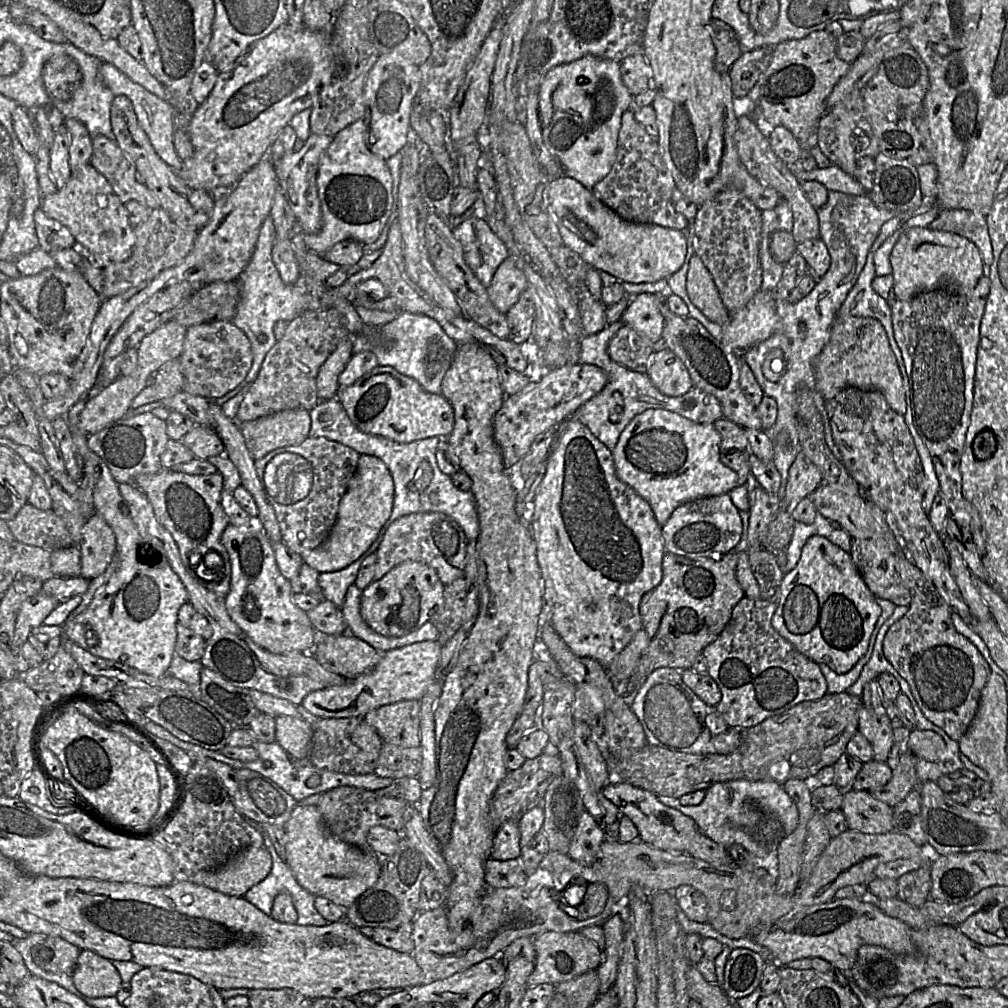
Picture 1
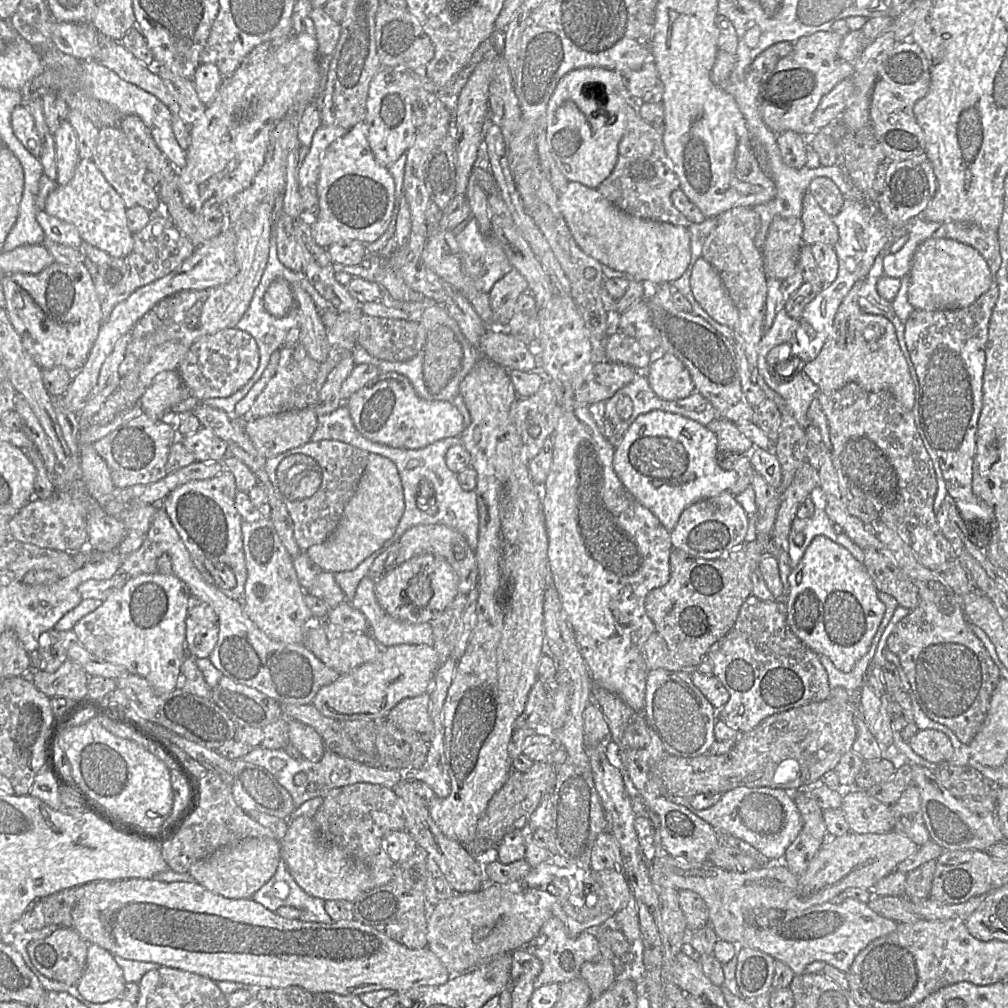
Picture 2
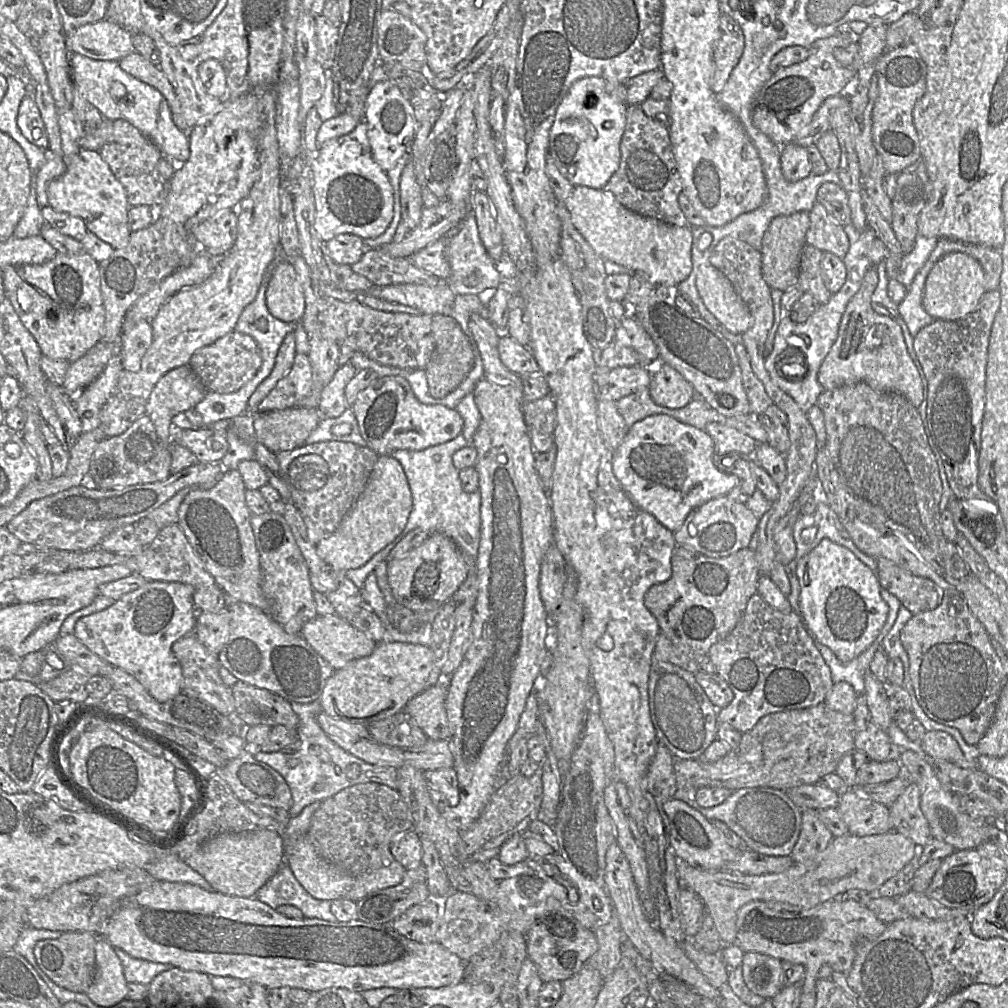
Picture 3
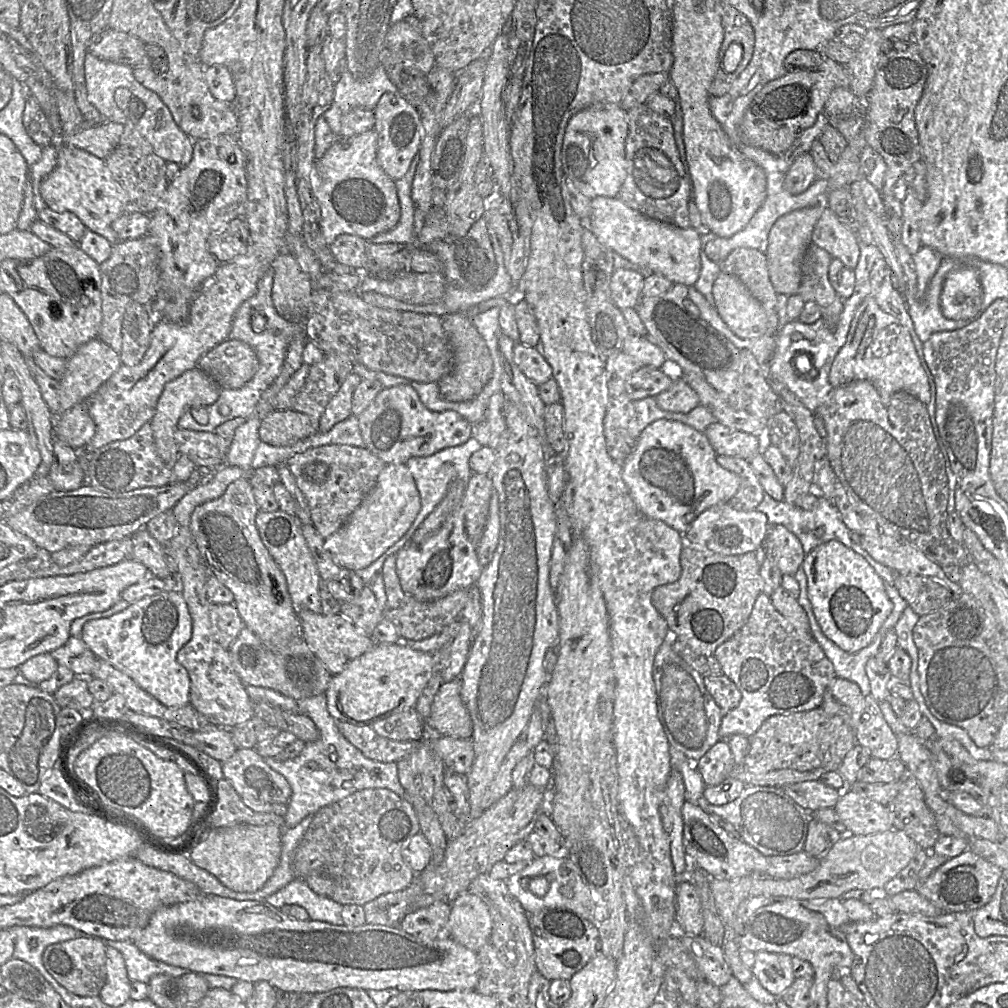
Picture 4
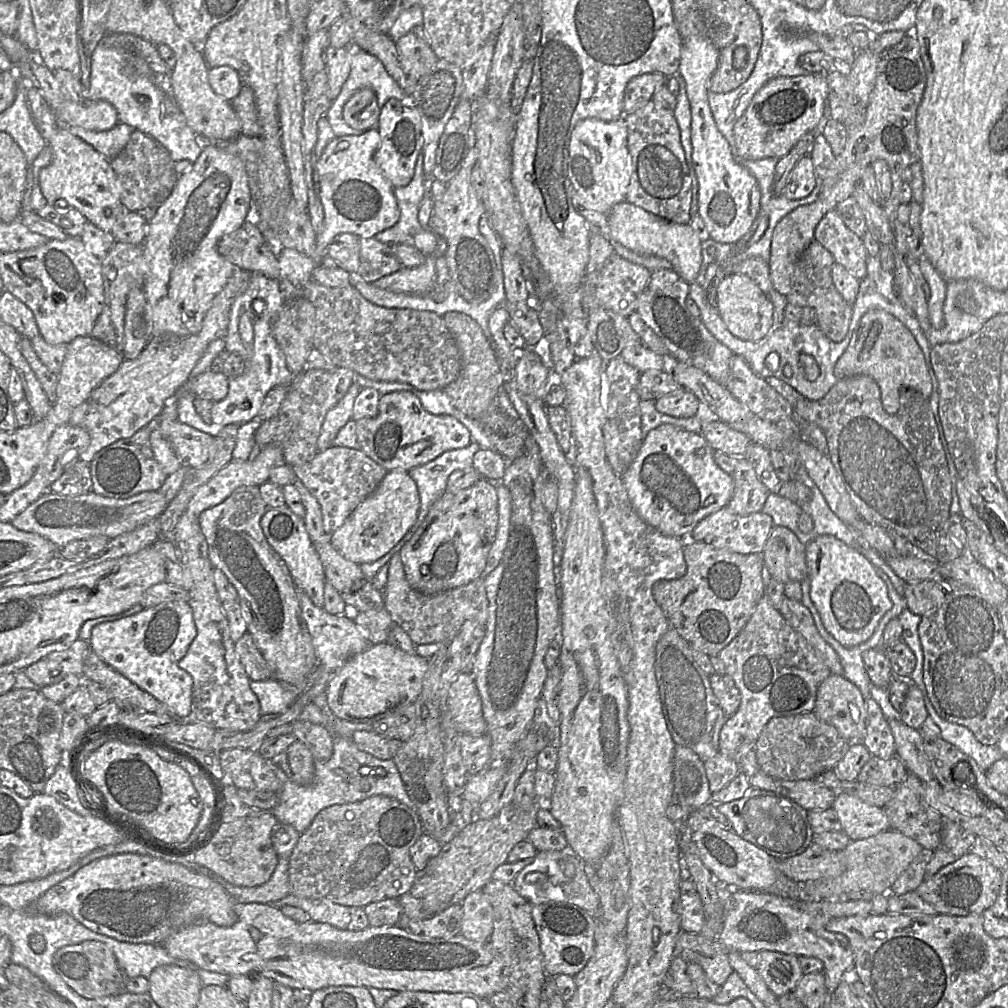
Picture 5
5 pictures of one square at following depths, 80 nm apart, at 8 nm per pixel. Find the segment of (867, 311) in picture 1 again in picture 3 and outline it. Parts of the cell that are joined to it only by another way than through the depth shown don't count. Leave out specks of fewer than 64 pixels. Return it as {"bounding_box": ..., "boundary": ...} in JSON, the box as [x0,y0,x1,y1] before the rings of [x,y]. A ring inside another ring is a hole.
{"bounding_box":[871,260,926,388],"boundary":[[[884,260],[881,261],[877,265],[876,269],[879,280],[878,286],[875,288],[874,292],[871,295],[871,306],[875,312],[890,317],[901,327],[908,353],[920,373],[925,388],[926,379],[922,370],[922,366],[913,348],[913,336],[910,333],[905,321],[899,314],[898,311],[899,304],[894,303],[888,296],[887,286],[889,279],[886,273],[886,262]]]}

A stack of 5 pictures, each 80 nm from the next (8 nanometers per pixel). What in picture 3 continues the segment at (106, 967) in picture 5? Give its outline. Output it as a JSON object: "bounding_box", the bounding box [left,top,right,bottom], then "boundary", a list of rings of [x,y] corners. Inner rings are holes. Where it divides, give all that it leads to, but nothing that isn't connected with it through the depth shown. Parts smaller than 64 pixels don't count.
{"bounding_box":[33,931,98,993],"boundary":[[[68,931],[56,939],[38,941],[33,949],[39,967],[60,987],[85,993],[96,976],[95,945],[98,936],[85,931]]]}

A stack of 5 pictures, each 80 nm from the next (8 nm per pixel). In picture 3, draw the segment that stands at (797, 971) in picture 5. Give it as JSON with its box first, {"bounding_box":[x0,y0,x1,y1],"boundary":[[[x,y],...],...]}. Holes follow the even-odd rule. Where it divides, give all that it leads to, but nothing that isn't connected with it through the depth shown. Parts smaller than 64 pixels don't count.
{"bounding_box":[742,952,784,999],"boundary":[[[744,952],[742,975],[753,993],[772,999],[784,987],[781,981],[782,960],[760,952]]]}

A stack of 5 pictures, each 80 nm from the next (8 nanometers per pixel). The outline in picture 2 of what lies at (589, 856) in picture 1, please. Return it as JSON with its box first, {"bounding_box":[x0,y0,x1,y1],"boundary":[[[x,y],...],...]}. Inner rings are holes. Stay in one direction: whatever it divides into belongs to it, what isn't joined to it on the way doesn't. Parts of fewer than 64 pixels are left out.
{"bounding_box":[591,831,624,873],"boundary":[[[609,831],[602,832],[596,839],[591,856],[591,870],[594,873],[624,873],[620,846]]]}

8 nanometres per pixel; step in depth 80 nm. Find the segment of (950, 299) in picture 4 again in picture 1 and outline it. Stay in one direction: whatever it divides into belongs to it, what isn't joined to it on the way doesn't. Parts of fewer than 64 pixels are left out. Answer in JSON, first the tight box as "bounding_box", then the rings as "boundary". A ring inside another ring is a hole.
{"bounding_box":[890,227,985,300],"boundary":[[[910,227],[899,232],[890,253],[895,299],[909,300],[919,293],[947,285],[958,293],[968,293],[984,275],[985,267],[978,247],[955,233],[929,227]]]}

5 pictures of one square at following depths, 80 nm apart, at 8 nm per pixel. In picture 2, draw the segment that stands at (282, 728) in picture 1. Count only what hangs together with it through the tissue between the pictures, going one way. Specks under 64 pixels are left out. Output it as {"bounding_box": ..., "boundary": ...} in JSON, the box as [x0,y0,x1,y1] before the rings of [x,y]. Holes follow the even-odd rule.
{"bounding_box":[287,718,324,761],"boundary":[[[288,718],[287,725],[289,743],[307,760],[320,761],[324,756],[324,744],[319,734],[312,727],[296,719]]]}

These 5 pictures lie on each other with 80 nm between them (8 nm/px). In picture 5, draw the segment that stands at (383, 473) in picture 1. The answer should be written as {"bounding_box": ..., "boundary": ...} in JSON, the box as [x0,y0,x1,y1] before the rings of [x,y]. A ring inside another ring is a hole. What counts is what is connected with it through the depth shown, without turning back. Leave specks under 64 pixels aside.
{"bounding_box":[330,469,420,564],"boundary":[[[393,469],[386,472],[377,488],[330,535],[333,548],[356,564],[371,563],[386,555],[409,531],[417,519],[420,496],[409,472]]]}

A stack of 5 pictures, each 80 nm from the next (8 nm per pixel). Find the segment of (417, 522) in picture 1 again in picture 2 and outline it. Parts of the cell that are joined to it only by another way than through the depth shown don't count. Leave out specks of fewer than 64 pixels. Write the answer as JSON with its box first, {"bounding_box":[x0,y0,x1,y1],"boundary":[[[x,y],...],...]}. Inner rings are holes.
{"bounding_box":[394,524,478,595],"boundary":[[[442,524],[416,525],[406,530],[398,539],[398,543],[400,549],[394,567],[416,555],[432,553],[443,557],[457,574],[459,594],[466,595],[472,589],[478,588],[478,567],[475,553],[458,531]]]}

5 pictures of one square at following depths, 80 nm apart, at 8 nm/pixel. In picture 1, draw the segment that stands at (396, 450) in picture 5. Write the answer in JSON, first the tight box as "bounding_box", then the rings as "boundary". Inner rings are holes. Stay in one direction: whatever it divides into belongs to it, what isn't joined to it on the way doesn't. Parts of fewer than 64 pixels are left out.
{"bounding_box":[336,365,455,443],"boundary":[[[378,365],[352,385],[338,385],[336,398],[344,406],[350,420],[361,431],[399,443],[410,443],[434,436],[447,437],[455,425],[453,407],[444,396],[426,391],[416,380],[401,374],[391,366]]]}

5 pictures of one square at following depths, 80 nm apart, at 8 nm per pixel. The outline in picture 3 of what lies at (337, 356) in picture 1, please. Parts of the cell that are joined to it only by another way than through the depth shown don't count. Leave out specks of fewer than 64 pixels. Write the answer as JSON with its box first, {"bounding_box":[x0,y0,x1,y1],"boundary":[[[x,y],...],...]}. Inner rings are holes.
{"bounding_box":[316,362,356,421],"boundary":[[[347,362],[335,372],[330,382],[322,390],[320,402],[316,407],[319,421],[336,418],[346,410],[345,387],[356,371],[354,366]]]}

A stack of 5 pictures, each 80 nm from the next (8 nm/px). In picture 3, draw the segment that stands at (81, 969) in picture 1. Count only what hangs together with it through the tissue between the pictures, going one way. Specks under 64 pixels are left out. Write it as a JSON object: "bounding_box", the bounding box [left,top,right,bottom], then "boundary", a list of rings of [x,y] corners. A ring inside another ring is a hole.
{"bounding_box":[86,938,127,1007],"boundary":[[[104,938],[95,945],[96,976],[86,995],[98,1006],[111,1007],[127,997],[123,967],[114,947]]]}

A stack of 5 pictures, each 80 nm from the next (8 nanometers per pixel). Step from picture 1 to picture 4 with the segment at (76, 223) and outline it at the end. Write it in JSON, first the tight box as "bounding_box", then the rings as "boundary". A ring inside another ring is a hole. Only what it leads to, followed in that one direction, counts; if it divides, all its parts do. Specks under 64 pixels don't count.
{"bounding_box":[41,141,124,245],"boundary":[[[57,141],[58,155],[55,169],[41,184],[41,195],[47,206],[56,212],[72,212],[91,230],[112,245],[120,242],[113,222],[124,213],[124,191],[112,176],[105,160],[72,145]]]}

